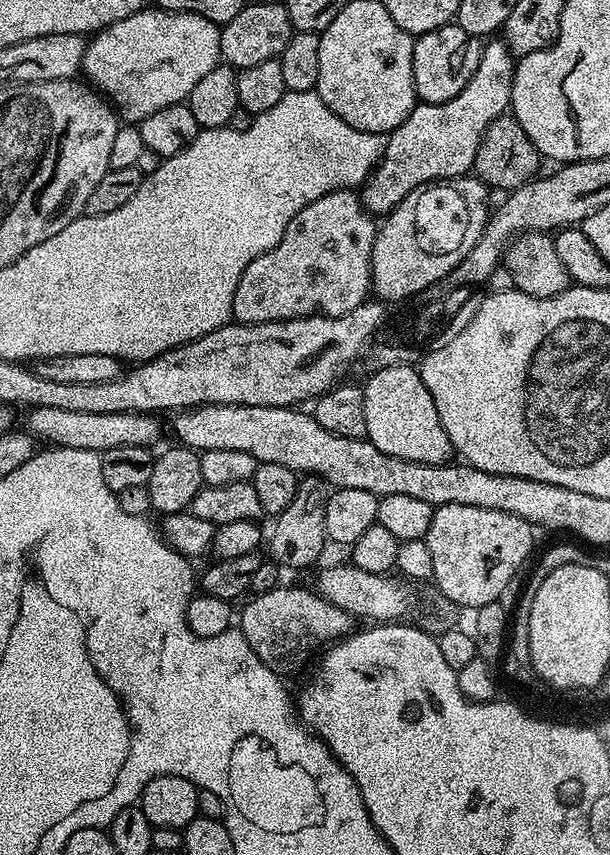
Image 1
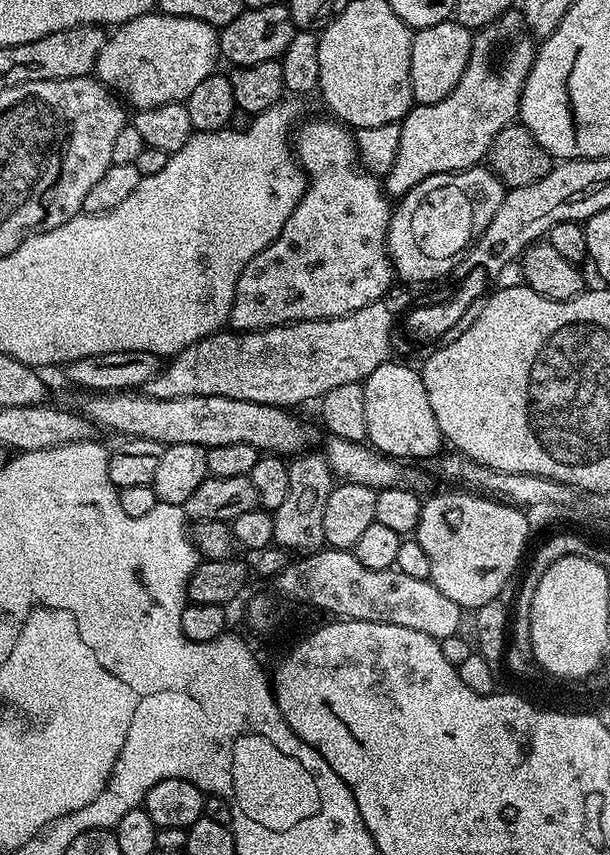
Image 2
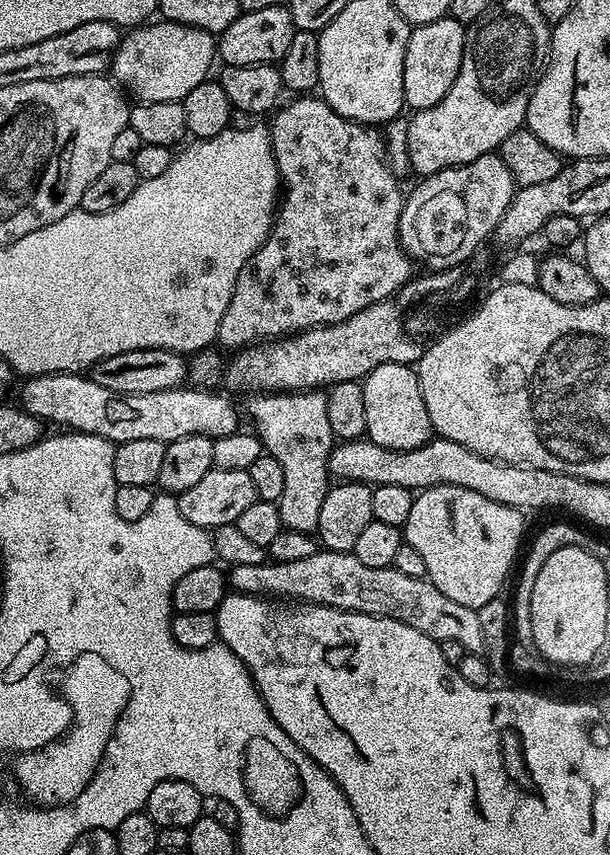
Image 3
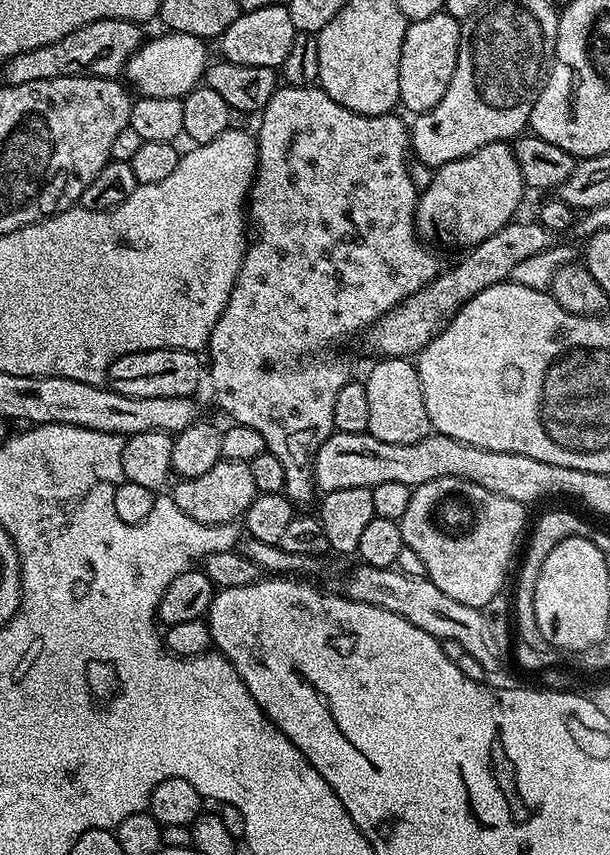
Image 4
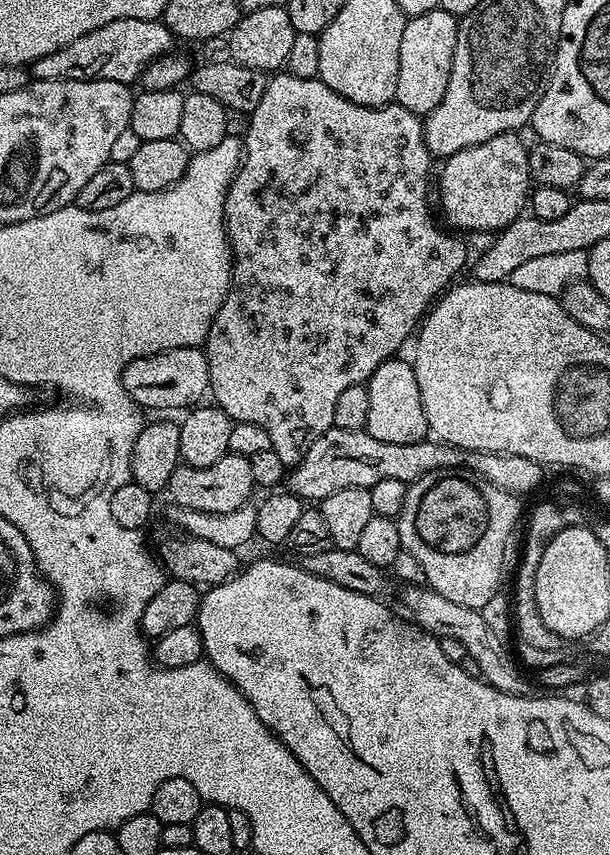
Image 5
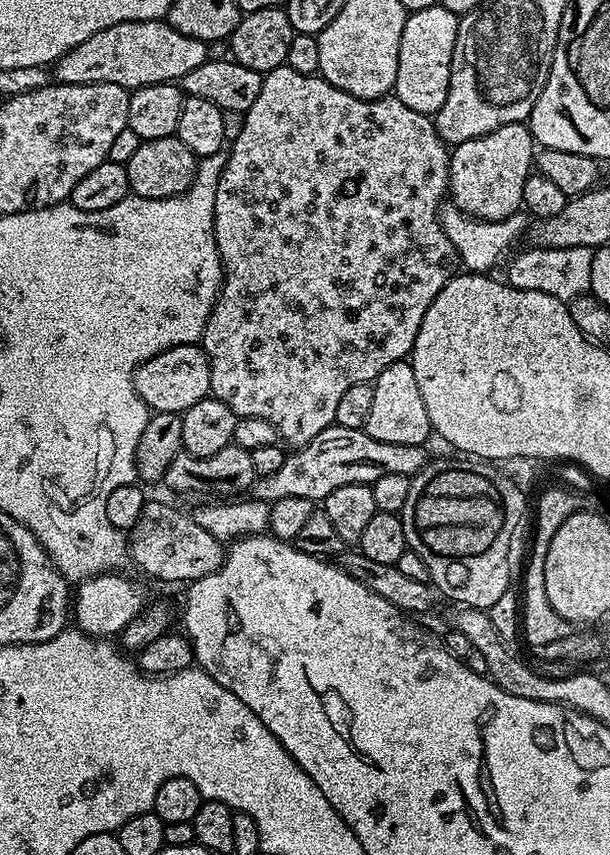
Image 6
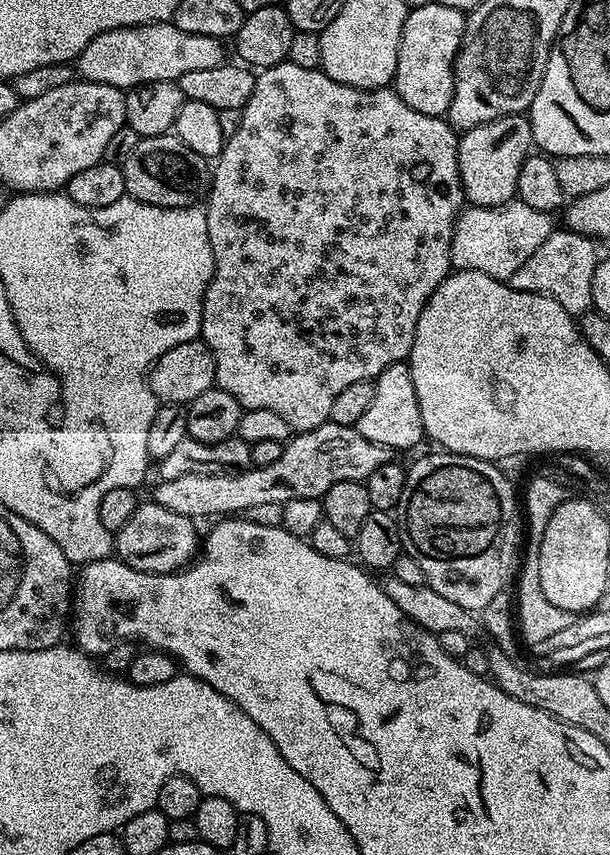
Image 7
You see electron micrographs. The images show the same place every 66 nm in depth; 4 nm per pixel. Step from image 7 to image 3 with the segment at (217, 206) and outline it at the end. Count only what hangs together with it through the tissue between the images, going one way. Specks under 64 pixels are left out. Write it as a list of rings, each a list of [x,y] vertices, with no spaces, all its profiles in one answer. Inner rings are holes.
[[[300,94],[292,98],[288,105],[286,104],[271,117],[273,118],[272,128],[270,124],[270,147],[280,171],[282,199],[279,201],[278,211],[272,221],[272,233],[268,235],[263,246],[248,259],[246,266],[242,266],[242,274],[238,274],[238,282],[234,286],[230,306],[226,306],[226,314],[222,314],[222,322],[218,326],[216,338],[221,349],[239,350],[257,342],[304,332],[307,328],[321,328],[324,324],[337,324],[366,310],[366,306],[374,302],[382,302],[387,296],[395,296],[396,291],[414,276],[414,271],[412,272],[414,261],[411,256],[405,254],[404,247],[400,244],[400,219],[406,192],[405,189],[400,189],[400,184],[396,181],[397,173],[390,167],[390,161],[386,155],[385,137],[381,133],[379,136],[376,133],[379,131],[375,127],[365,127],[353,120],[342,118],[342,114],[334,111],[319,95]],[[305,390],[252,394],[247,400],[248,416],[256,423],[254,431],[264,443],[265,453],[278,458],[282,466],[283,489],[278,503],[284,527],[315,533],[322,498],[326,498],[330,487],[328,456],[334,447],[330,417],[326,415],[327,395],[320,390]]]

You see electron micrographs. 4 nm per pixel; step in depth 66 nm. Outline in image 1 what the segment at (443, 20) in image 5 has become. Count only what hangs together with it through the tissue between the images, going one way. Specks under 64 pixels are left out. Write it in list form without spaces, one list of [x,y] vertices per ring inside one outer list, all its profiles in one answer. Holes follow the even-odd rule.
[[[455,22],[415,37],[412,69],[417,97],[426,104],[441,104],[457,96],[470,82],[474,70],[478,70],[481,47],[481,37],[466,34]]]

